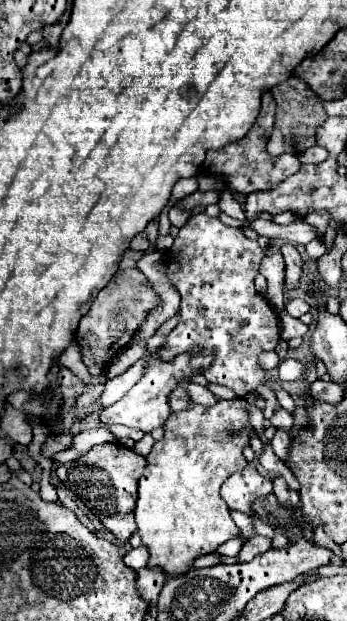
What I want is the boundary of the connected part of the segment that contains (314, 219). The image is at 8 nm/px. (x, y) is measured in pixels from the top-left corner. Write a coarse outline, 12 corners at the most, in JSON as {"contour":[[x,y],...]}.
{"contour":[[325,210],[314,211],[303,218],[321,239],[331,221]]}

